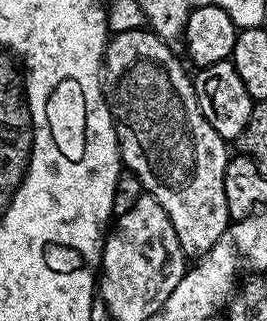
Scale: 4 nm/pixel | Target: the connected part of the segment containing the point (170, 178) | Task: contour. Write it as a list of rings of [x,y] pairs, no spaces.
[[[150,29],[114,32],[103,55],[103,95],[115,122],[122,166],[132,171],[141,181],[144,192],[154,197],[161,209],[169,213],[169,221],[173,221],[173,233],[177,233],[177,241],[184,256],[198,257],[217,245],[221,233],[225,233],[232,222],[225,205],[225,169],[229,143],[219,136],[209,121],[205,121],[205,113],[201,113],[201,105],[197,105],[192,76],[189,71],[187,75],[182,61],[175,56],[175,49]]]

